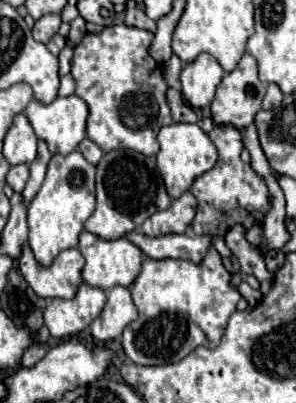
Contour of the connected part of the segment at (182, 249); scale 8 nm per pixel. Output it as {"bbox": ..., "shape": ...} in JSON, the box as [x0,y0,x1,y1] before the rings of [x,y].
{"bbox":[126,232,210,262],"shape":[[[128,232],[126,238],[134,242],[142,252],[150,258],[184,258],[200,262],[210,246],[210,236],[196,236],[188,238],[186,234],[166,234],[158,238],[150,238],[140,232]]]}

